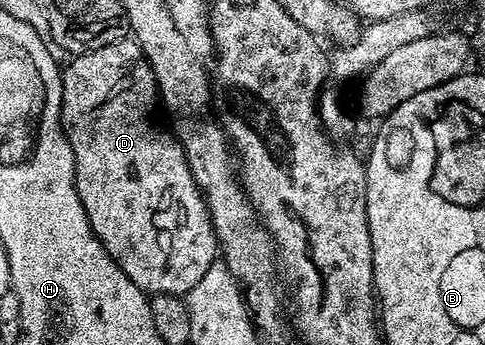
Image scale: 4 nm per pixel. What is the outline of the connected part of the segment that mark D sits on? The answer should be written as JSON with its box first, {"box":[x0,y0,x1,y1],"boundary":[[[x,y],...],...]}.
{"box":[62,38,219,297],"boundary":[[[131,38],[118,40],[109,46],[101,46],[97,50],[80,52],[72,60],[75,61],[68,68],[62,69],[63,123],[67,133],[67,141],[71,143],[73,158],[75,159],[75,189],[85,206],[95,237],[103,243],[107,253],[118,262],[119,269],[143,292],[182,297],[189,290],[193,290],[193,286],[197,286],[197,282],[201,282],[205,270],[209,270],[211,263],[217,259],[219,242],[215,239],[215,228],[211,224],[211,214],[207,209],[207,201],[191,173],[187,155],[183,153],[183,145],[168,129],[167,133],[165,129],[158,128],[154,118],[151,117],[155,112],[155,104],[157,108],[157,89],[151,63],[147,61],[147,56],[138,43]]]}

